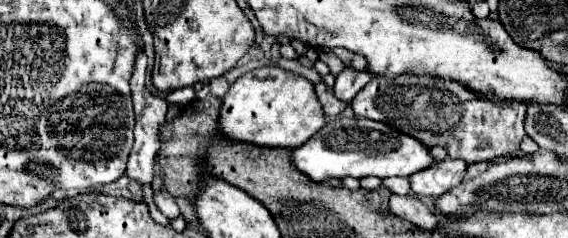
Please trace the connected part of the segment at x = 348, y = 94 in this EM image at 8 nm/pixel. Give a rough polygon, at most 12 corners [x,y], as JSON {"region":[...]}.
{"region":[[344,69],[334,83],[336,99],[350,103],[372,79],[368,71]]}

